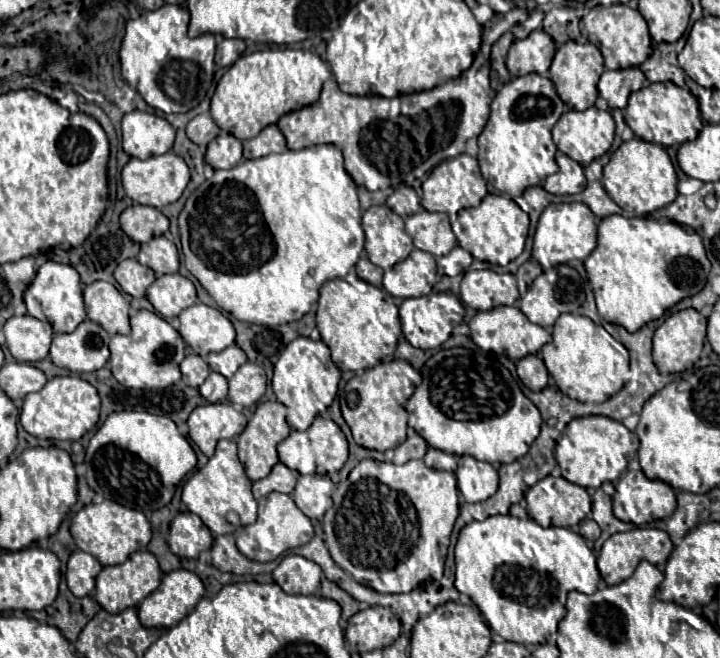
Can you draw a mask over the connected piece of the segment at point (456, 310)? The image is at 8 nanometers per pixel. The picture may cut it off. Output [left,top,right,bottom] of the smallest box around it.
[399,292,465,350]

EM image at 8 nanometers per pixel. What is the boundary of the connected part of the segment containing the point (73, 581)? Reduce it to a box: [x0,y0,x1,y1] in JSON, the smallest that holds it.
[65,550,103,598]

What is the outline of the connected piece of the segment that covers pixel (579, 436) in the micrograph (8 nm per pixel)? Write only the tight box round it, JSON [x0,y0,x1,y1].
[555,416,639,488]

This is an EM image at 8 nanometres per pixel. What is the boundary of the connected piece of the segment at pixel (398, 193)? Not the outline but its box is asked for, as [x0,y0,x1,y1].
[387,186,421,218]

